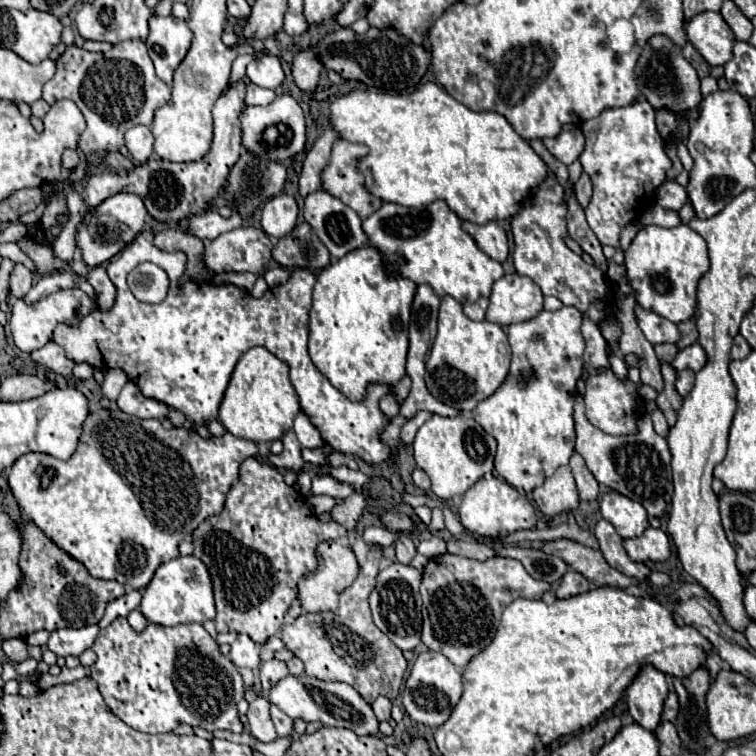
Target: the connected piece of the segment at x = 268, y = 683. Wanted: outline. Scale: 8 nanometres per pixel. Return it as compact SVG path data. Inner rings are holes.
M270 659L260 665L260 679L264 689L270 689L274 683L278 683L278 679L284 679L286 675L288 675L288 667L284 661Z

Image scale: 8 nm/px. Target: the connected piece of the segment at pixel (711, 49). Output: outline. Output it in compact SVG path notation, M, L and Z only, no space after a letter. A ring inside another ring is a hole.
M698 13L686 27L686 35L696 51L714 67L732 59L732 47L736 37L720 13Z

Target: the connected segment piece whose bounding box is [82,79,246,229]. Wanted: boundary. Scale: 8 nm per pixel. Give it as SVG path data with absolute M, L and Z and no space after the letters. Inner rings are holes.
M240 79L236 83L230 83L226 93L214 103L212 115L214 115L214 139L208 155L202 161L192 161L192 163L172 163L172 161L162 161L160 157L150 157L146 163L134 167L134 171L118 177L116 173L94 173L86 177L86 187L84 187L84 203L86 211L92 211L96 205L100 205L104 199L118 191L134 193L138 195L148 213L158 219L166 221L170 225L176 225L180 229L186 229L186 223L206 211L208 203L220 193L220 189L226 183L226 175L238 161L238 155L242 151L242 129L240 129L240 113L246 109L244 103L246 95L246 81Z

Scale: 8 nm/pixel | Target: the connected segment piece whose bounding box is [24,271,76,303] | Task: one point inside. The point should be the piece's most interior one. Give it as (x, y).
(67, 280)

